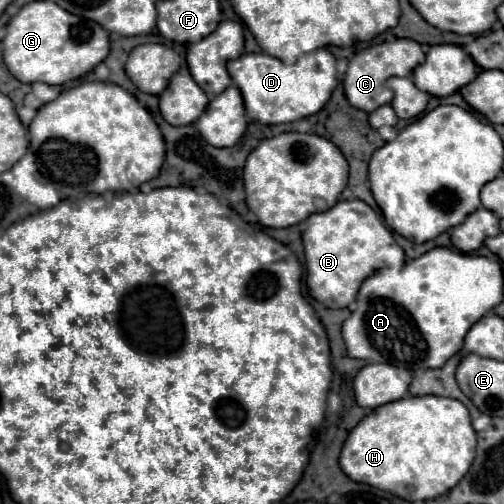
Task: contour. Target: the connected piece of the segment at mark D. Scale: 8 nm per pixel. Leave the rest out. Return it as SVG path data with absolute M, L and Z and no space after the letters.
M327 50L301 56L295 64L283 64L269 54L243 54L227 62L227 70L241 90L247 116L261 124L295 122L319 112L337 86L335 58Z

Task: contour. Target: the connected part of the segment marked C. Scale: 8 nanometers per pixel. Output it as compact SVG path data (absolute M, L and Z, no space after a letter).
M403 38L393 40L393 42L375 44L367 50L357 52L351 58L345 78L343 78L343 88L345 88L345 96L347 96L349 104L363 112L373 112L375 108L389 104L393 100L393 92L387 86L387 80L391 76L411 76L415 66L423 64L423 60L425 60L425 54L423 54L421 46L415 40L403 40Z

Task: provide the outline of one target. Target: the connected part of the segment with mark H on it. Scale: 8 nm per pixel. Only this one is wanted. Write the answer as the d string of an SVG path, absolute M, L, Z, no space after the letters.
M407 396L403 400L383 404L371 414L367 414L349 432L339 456L339 464L343 472L355 482L375 486L409 502L431 500L441 494L447 494L467 474L475 460L475 444L477 434L471 426L471 416L463 402L441 396Z

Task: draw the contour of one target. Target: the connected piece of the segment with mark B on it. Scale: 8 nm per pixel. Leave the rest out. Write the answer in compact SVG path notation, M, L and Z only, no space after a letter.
M339 200L333 208L311 214L303 232L307 286L311 296L327 308L347 308L367 276L381 268L401 268L405 254L393 240L385 220L363 200Z

